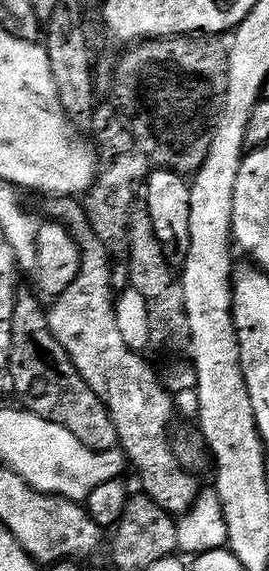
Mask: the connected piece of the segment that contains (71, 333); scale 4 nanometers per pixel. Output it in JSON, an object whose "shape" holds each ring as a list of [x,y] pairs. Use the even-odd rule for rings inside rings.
{"shape":[[[50,197],[45,200],[46,211],[51,220],[61,221],[69,227],[72,237],[76,241],[82,254],[82,272],[78,275],[62,295],[53,300],[54,308],[50,307],[48,314],[50,327],[56,339],[64,347],[71,358],[72,365],[79,370],[81,377],[91,387],[92,392],[100,397],[100,401],[108,409],[112,421],[116,425],[118,442],[121,450],[125,451],[126,458],[138,470],[142,478],[141,490],[152,501],[156,501],[169,515],[181,517],[189,511],[191,505],[198,500],[200,486],[194,475],[178,468],[179,456],[176,447],[170,444],[170,422],[174,419],[175,396],[162,379],[154,372],[154,367],[139,352],[134,351],[124,341],[120,334],[120,325],[116,323],[116,290],[114,291],[114,271],[110,268],[111,251],[106,248],[104,241],[96,237],[96,229],[92,229],[92,221],[88,221],[85,206],[74,197]]]}

